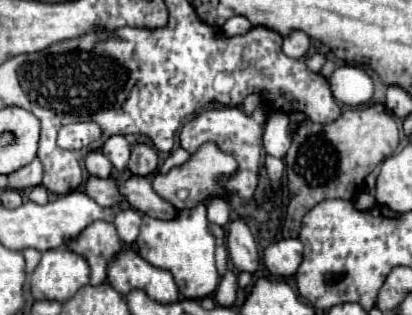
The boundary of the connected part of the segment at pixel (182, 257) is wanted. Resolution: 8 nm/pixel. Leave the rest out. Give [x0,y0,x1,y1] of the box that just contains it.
[136,203,220,299]

